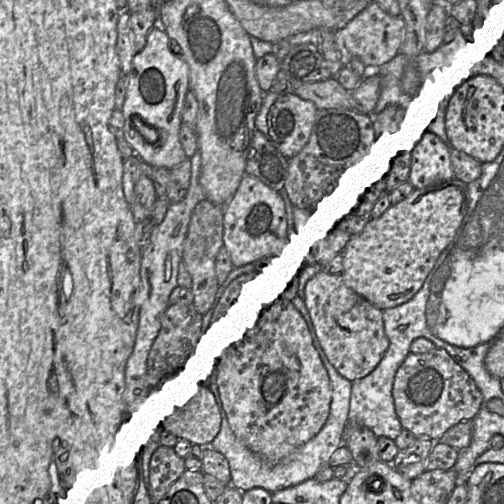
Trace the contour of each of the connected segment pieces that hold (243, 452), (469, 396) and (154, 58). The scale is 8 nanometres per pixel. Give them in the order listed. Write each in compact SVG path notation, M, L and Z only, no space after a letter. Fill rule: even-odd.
M294 291L289 294L289 298L305 319L313 345L317 349L320 359L327 370L331 384L330 412L325 424L316 435L314 435L310 440L308 440L290 455L283 458L277 464L269 464L264 462L258 455L249 450L240 441L238 436L236 436L230 424L228 423L221 405L221 401L219 398L216 398L215 393L212 392L218 408L218 422L210 435L207 436L203 441L197 441L197 444L199 446L210 445L216 449L219 449L225 455L230 469L231 486L241 492L246 492L254 487L260 487L270 493L274 493L278 490L297 485L307 479L314 478L318 469L328 463L331 454L344 442L344 428L348 421L352 382L343 377L329 362L323 348L320 345L303 299Z
M435 347L426 353L409 353L403 363L398 368L394 383L393 383L393 399L396 414L400 420L403 429L409 430L414 434L416 438L429 438L433 441L439 441L442 435L452 426L458 424L461 421L472 420L478 411L480 410L481 404L483 402L483 397L479 389L477 388L474 380L471 376L458 364L456 361L448 354L448 352L443 348Z
M159 24L149 32L145 47L135 54L128 76L128 88L122 108L125 118L124 139L131 145L135 154L154 168L169 170L185 159L190 159L180 141L182 112L190 90L190 69L186 60L178 55L177 51L173 52L171 40ZM133 115L139 115L147 126L156 130L157 143L151 143L143 137L133 123Z

